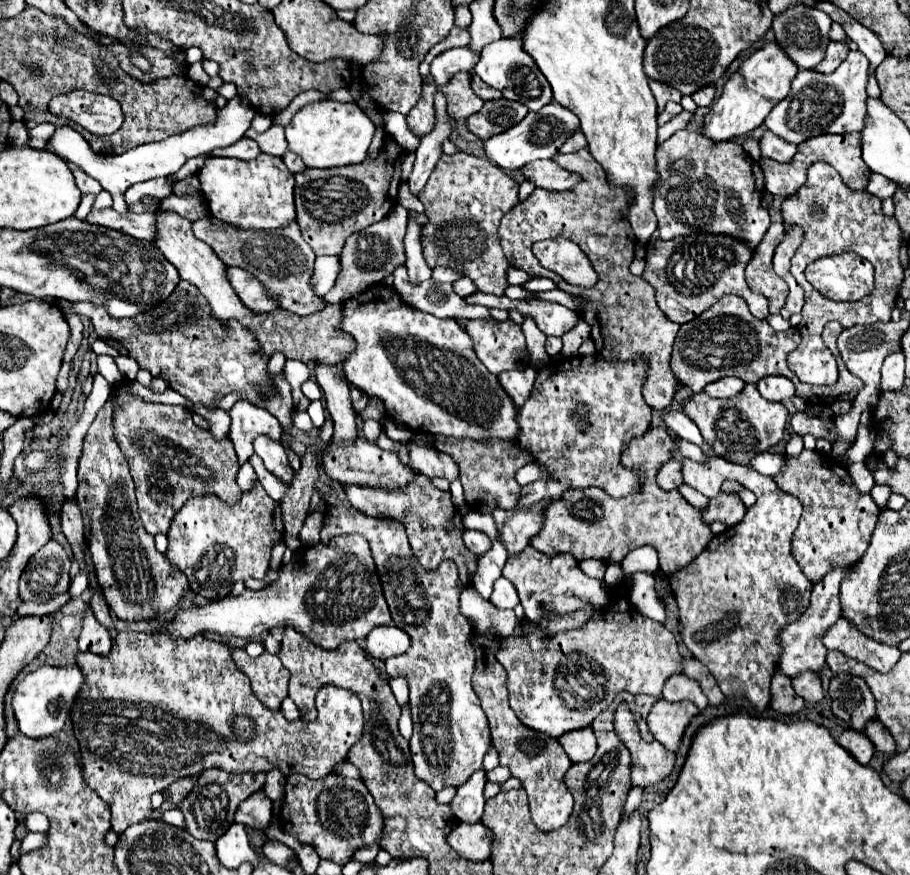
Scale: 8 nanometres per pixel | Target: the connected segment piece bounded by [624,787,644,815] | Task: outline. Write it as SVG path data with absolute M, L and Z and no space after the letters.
M632 787L630 789L630 793L628 793L628 801L626 801L626 811L624 811L624 815L630 815L638 805L640 805L640 801L642 801L642 787Z

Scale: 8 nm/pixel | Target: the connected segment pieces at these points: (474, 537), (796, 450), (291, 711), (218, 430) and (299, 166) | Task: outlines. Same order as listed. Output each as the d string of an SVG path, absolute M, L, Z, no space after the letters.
M464 529L464 543L466 547L474 553L474 555L482 555L490 549L490 539L486 533L482 531L472 531L472 529Z
M792 433L790 441L786 443L786 455L792 455L792 457L798 457L802 453L804 445L802 445L802 437L798 433Z
M288 697L284 703L282 703L282 715L288 719L288 721L296 721L296 719L300 719L300 711L298 711L298 707L294 705L294 701Z
M188 405L188 409L192 413L198 413L202 417L206 417L210 421L210 431L216 439L222 439L222 437L228 437L228 431L230 431L230 415L222 409L216 409L216 411L206 411L202 405Z
M286 151L286 153L282 155L282 161L286 163L286 167L288 167L292 173L300 173L302 169L306 169L306 167L304 167L304 161L302 161L298 155L292 155L292 151Z

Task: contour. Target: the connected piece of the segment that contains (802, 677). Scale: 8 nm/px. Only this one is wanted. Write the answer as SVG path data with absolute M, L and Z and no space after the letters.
M808 671L808 673L796 675L796 679L792 679L792 687L794 687L796 695L800 695L808 703L818 703L824 699L824 691L822 691L820 679L816 673Z

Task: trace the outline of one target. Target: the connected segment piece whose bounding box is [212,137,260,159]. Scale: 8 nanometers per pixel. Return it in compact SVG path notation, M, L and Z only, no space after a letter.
M240 139L238 143L224 147L224 149L216 149L212 151L212 155L222 155L222 157L236 157L236 159L256 159L256 155L260 153L260 147L256 141L252 139Z

